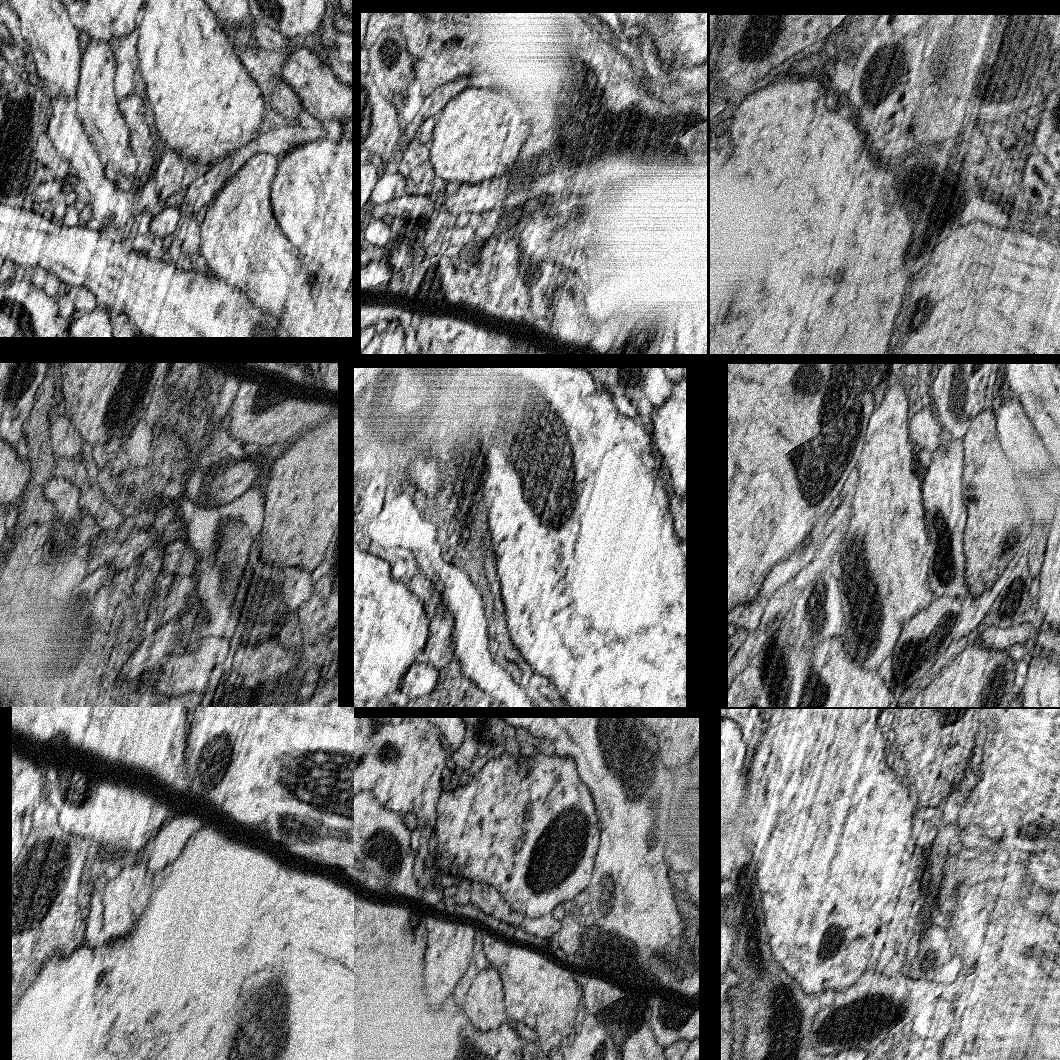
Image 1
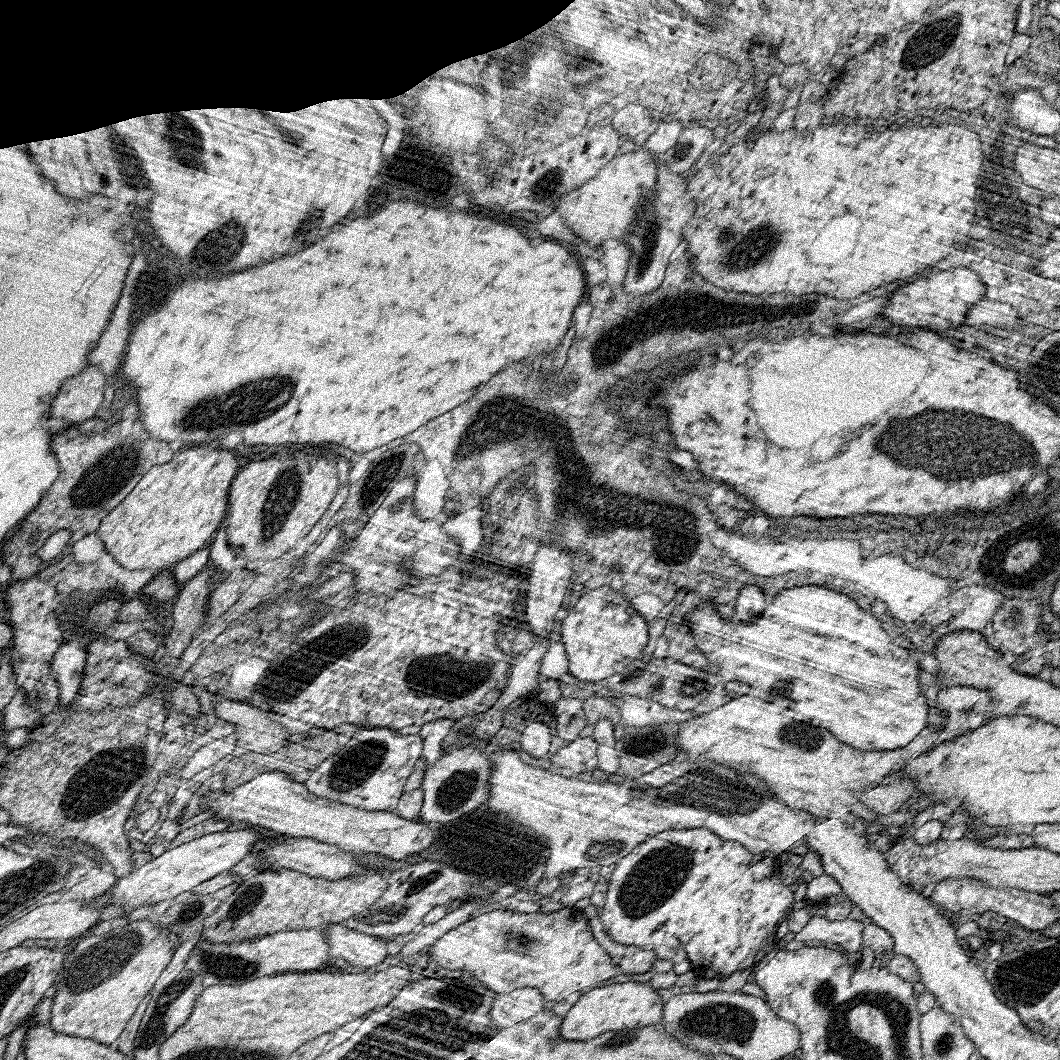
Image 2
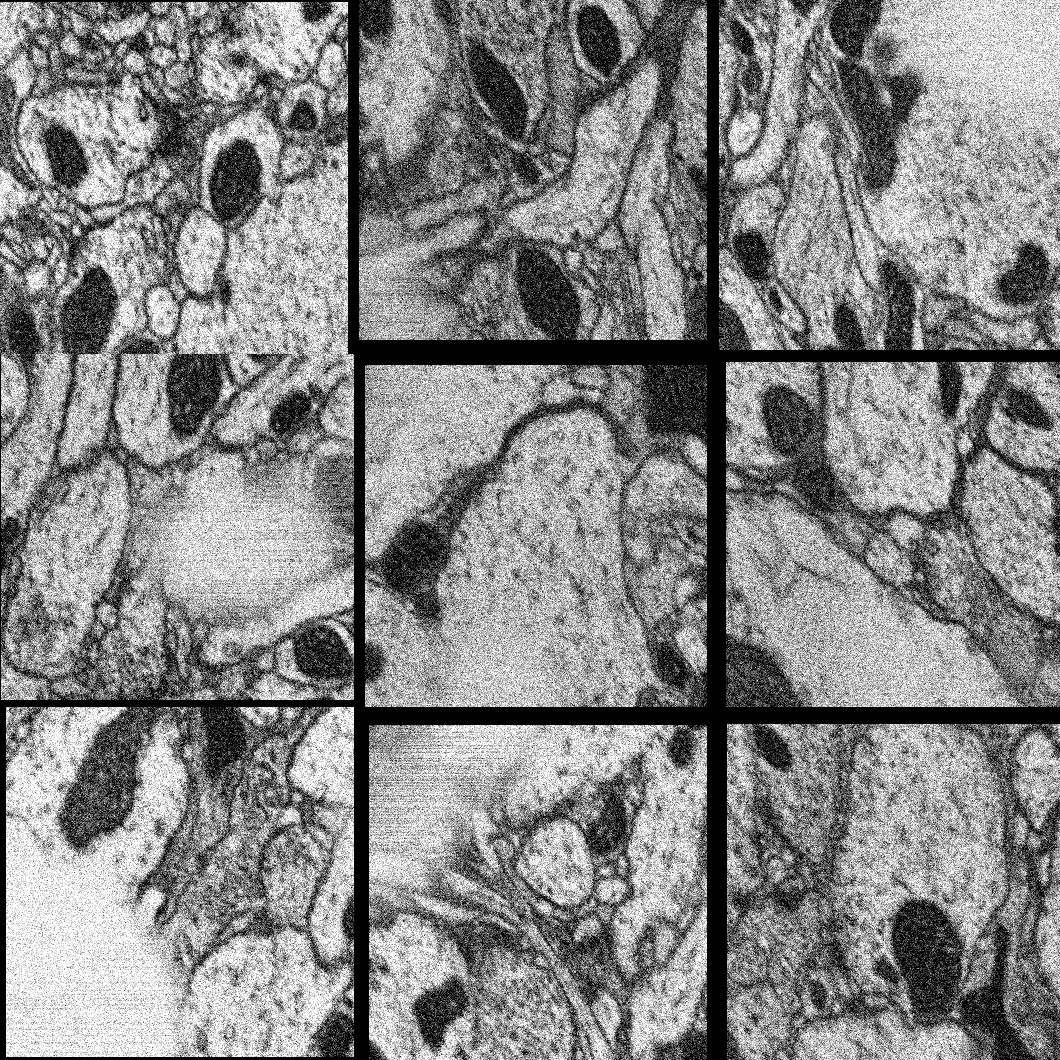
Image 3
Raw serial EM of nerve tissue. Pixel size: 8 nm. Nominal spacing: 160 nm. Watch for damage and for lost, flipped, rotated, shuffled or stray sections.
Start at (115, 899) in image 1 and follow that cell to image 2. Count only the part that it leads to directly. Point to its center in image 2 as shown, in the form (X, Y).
(80, 399)

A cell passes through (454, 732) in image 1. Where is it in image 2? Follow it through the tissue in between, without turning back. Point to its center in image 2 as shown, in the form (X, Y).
(848, 934)

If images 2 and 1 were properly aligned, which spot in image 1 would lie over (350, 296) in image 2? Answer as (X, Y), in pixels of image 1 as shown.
(818, 309)

